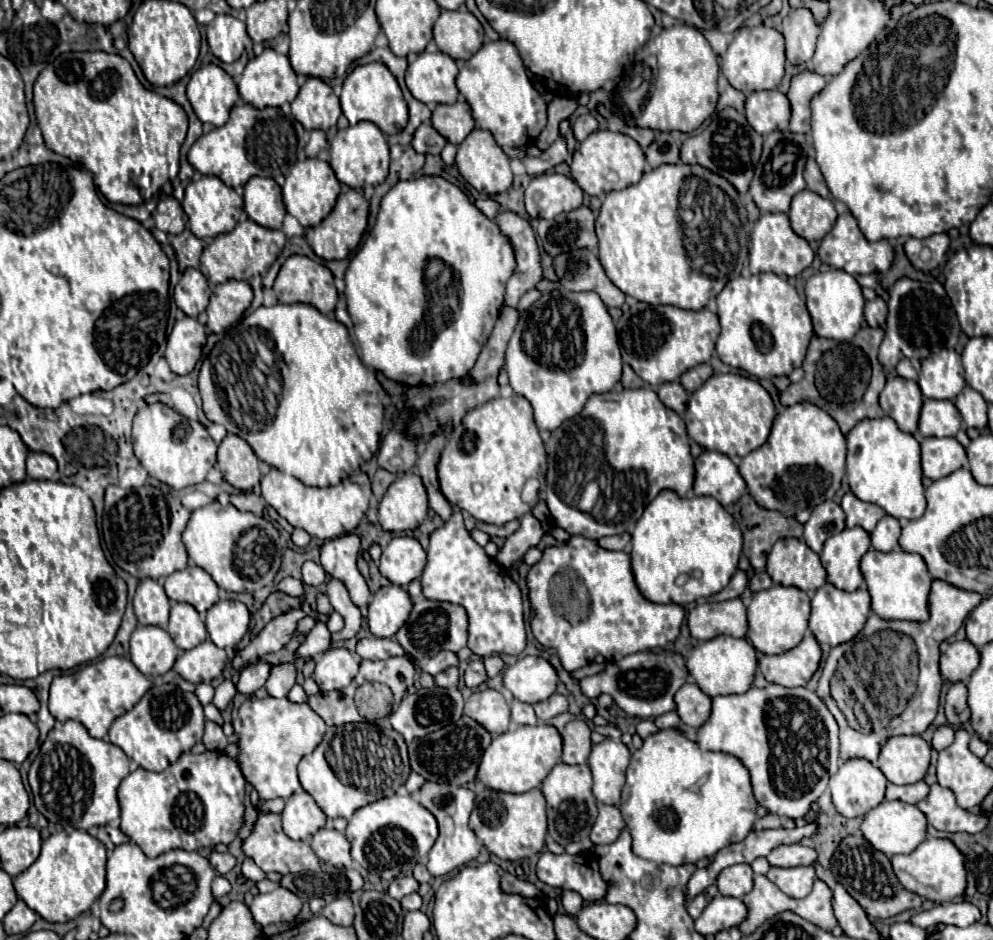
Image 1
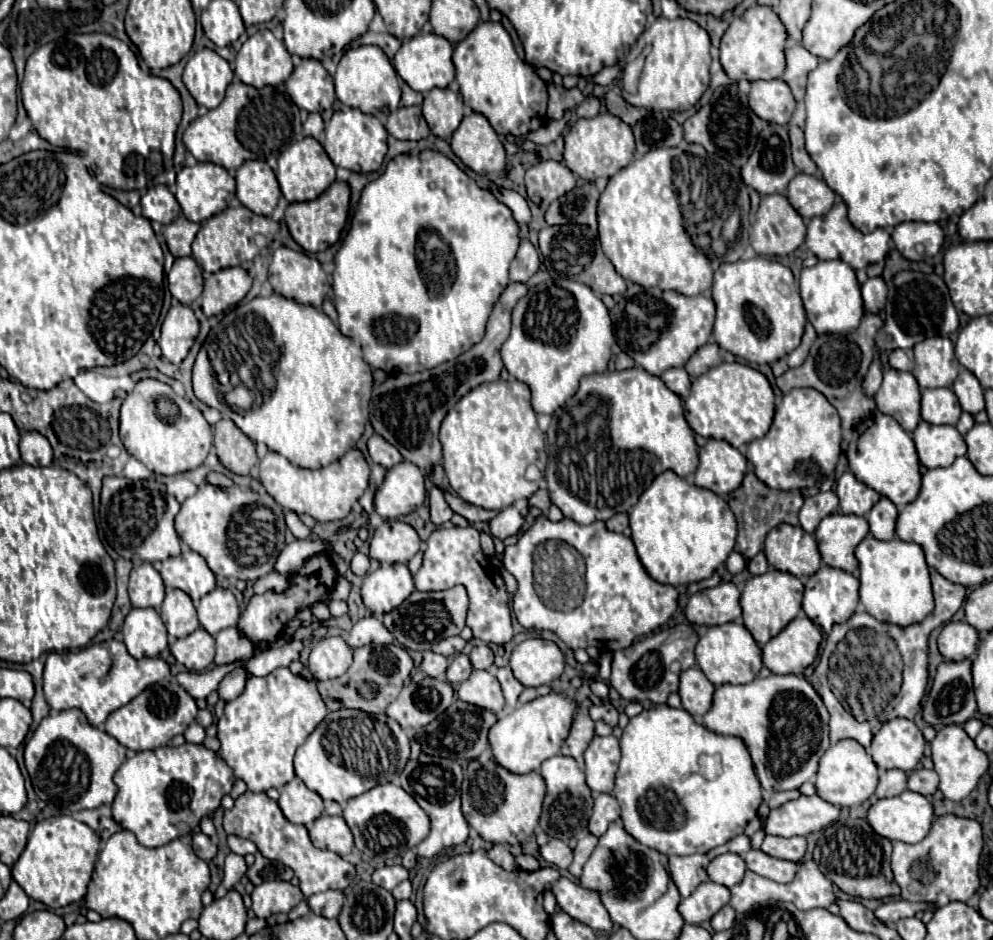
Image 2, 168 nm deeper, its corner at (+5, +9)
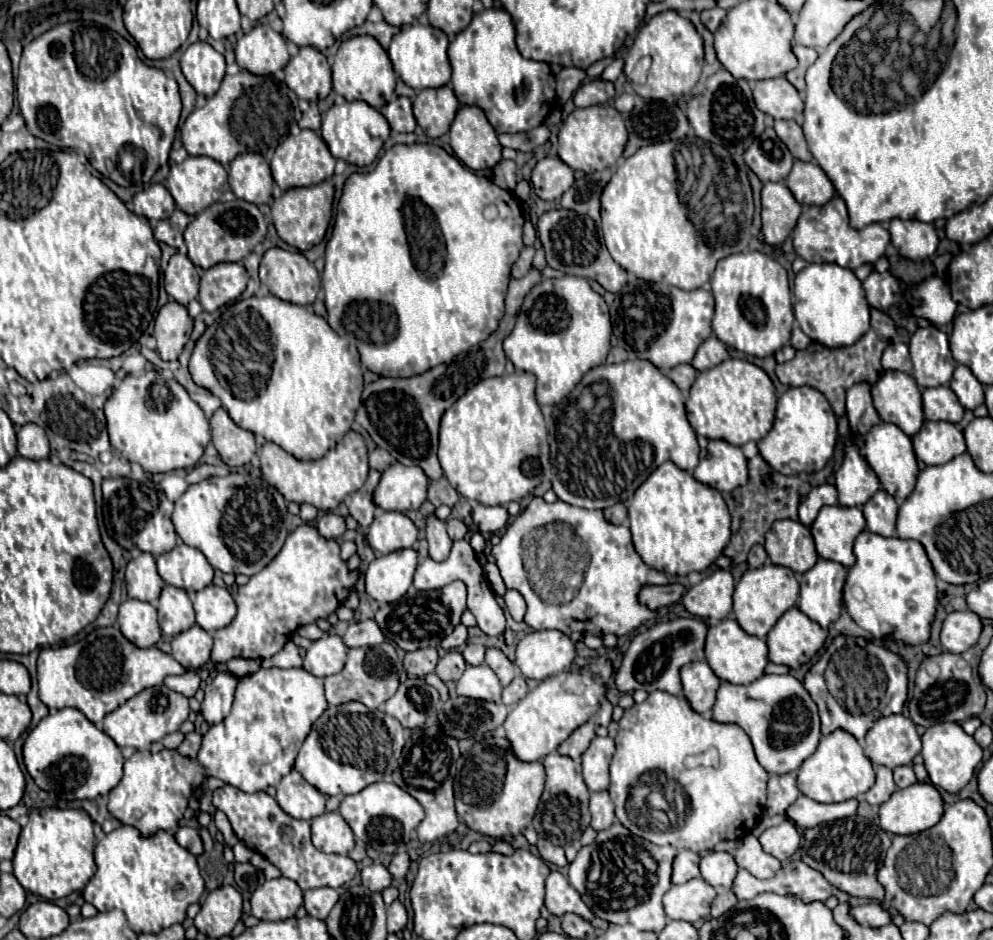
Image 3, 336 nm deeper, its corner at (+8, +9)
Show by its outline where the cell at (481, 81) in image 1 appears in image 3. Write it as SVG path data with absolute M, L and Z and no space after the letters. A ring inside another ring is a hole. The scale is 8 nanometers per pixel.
M490 8L474 14L468 28L456 34L448 46L456 98L460 104L480 106L498 134L516 134L540 126L556 102L556 94L548 84L554 76L550 64L522 58L514 38L512 16L504 8Z

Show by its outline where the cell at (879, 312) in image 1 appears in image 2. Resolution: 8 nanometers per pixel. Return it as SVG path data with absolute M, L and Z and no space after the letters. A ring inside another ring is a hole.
M869 278L861 286L861 292L863 292L865 310L871 314L879 314L885 306L885 300L887 300L887 286L885 286L883 278Z

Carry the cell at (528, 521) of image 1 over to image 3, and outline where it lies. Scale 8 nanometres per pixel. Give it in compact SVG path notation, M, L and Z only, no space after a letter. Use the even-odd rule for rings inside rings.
M476 504L472 508L472 520L474 520L474 526L482 534L496 534L496 532L500 532L506 526L508 512L506 512L504 506L482 506L482 504Z

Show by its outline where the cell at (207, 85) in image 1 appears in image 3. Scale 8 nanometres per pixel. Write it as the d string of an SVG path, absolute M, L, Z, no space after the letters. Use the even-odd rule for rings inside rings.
M202 40L186 48L186 52L182 54L180 66L186 80L194 86L198 94L204 94L204 96L216 94L226 70L224 56L216 52L208 42L202 42Z

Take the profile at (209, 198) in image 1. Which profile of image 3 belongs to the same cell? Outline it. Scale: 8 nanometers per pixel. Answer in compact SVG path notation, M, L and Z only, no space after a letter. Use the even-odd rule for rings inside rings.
M188 156L182 164L174 164L170 168L168 178L164 180L164 186L172 194L176 206L184 210L190 216L200 214L200 210L208 208L212 202L218 202L220 196L228 190L228 176L220 162L208 158L208 156Z

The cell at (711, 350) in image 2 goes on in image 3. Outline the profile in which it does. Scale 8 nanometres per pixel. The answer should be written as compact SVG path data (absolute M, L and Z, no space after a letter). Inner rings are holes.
M710 336L708 340L704 340L704 344L698 348L692 366L696 370L708 370L712 366L718 366L720 362L724 362L728 358L728 350L726 344L720 342L716 336Z

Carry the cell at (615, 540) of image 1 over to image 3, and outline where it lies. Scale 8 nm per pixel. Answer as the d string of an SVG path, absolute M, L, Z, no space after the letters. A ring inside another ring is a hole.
M618 502L616 506L610 506L608 510L604 510L604 516L612 524L626 524L628 522L628 510L622 502Z

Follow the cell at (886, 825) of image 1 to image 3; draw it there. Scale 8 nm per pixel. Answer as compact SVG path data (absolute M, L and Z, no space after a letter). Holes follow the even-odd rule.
M916 782L908 788L896 790L890 796L890 800L880 806L880 826L892 834L916 834L932 828L942 818L942 812L944 812L944 800L938 788L932 784Z

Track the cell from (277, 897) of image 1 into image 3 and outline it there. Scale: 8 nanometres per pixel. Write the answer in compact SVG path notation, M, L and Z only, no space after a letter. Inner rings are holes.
M288 878L266 880L260 888L254 890L250 904L252 914L258 920L286 920L296 914L302 906L302 890L296 882Z

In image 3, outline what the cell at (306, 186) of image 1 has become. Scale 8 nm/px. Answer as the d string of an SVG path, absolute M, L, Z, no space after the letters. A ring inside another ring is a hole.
M300 130L296 136L288 136L276 150L270 160L272 176L282 190L296 188L296 186L312 186L322 180L328 180L334 174L336 158L330 154L326 142L312 130Z

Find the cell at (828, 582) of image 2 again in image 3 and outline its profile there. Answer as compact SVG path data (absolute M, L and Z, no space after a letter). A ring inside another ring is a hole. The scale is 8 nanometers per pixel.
M820 558L816 566L804 572L800 582L800 610L828 628L830 622L840 618L842 612L842 586L846 578L846 568L838 562Z

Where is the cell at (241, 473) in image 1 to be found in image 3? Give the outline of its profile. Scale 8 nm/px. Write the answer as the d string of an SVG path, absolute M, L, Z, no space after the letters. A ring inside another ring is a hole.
M218 408L210 418L212 442L220 454L220 458L228 466L244 466L256 454L254 434L236 426L236 422L228 416L224 408Z

